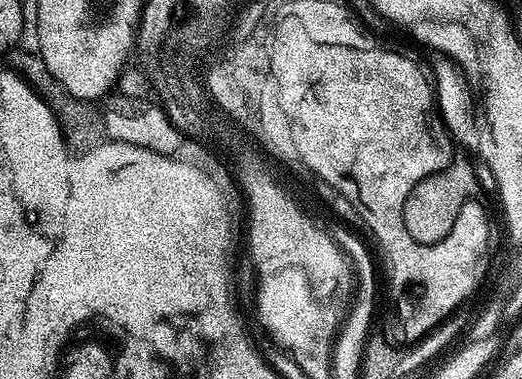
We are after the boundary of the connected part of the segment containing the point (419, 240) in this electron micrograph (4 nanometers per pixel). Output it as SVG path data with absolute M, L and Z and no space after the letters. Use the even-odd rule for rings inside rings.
M455 151L451 155L451 161L444 170L437 171L436 174L429 175L428 178L422 179L413 187L404 202L402 211L402 225L408 232L408 236L414 242L420 245L434 245L448 236L455 225L455 220L462 214L467 204L478 192L478 178L473 166L469 160L460 152Z

